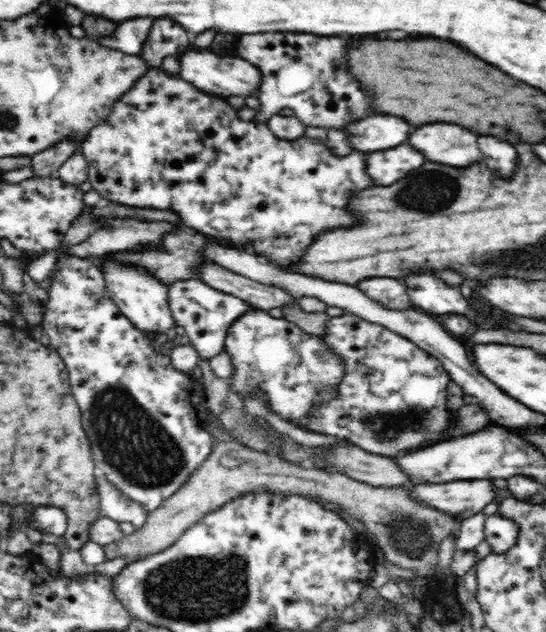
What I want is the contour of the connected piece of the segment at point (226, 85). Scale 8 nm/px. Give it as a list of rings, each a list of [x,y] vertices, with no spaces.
[[[190,46],[184,55],[180,55],[182,59],[181,69],[178,77],[192,83],[203,93],[219,98],[228,99],[233,96],[250,96],[252,93],[258,93],[260,81],[262,81],[262,73],[251,65],[246,59],[232,56],[219,56],[210,49],[196,49]]]

